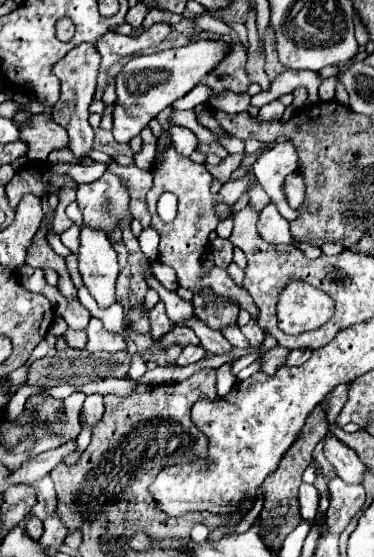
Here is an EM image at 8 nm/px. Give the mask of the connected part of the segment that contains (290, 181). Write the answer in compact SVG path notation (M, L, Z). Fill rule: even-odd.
M297 173L287 175L285 177L285 197L291 209L299 209L299 205L303 203L303 193L305 193L303 177L299 177Z

